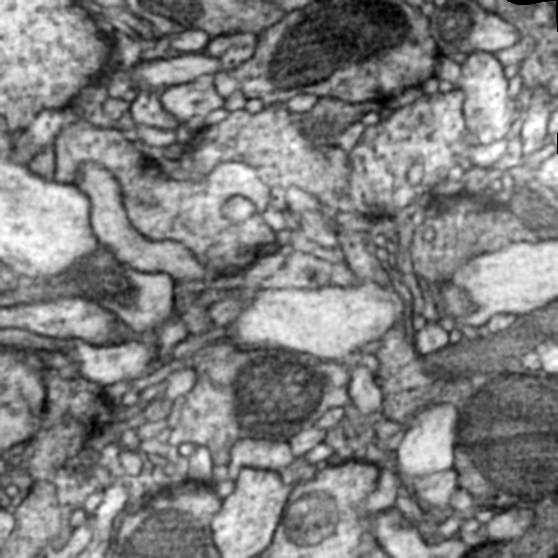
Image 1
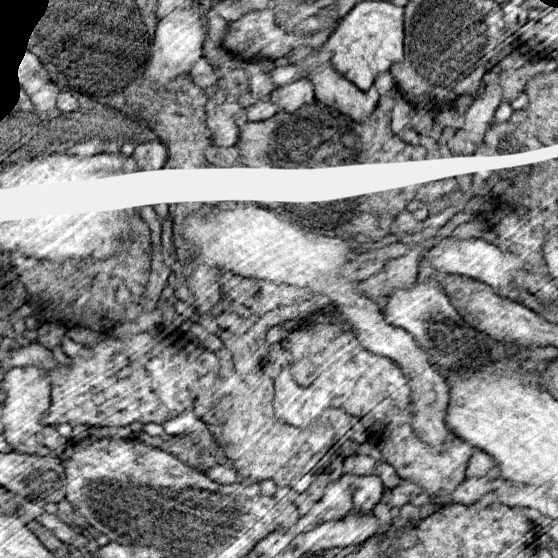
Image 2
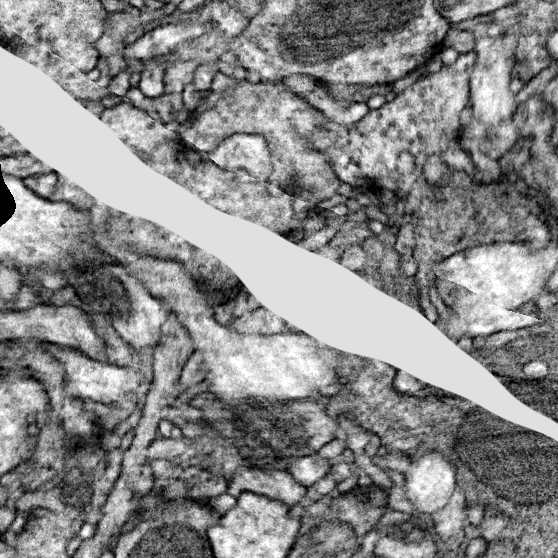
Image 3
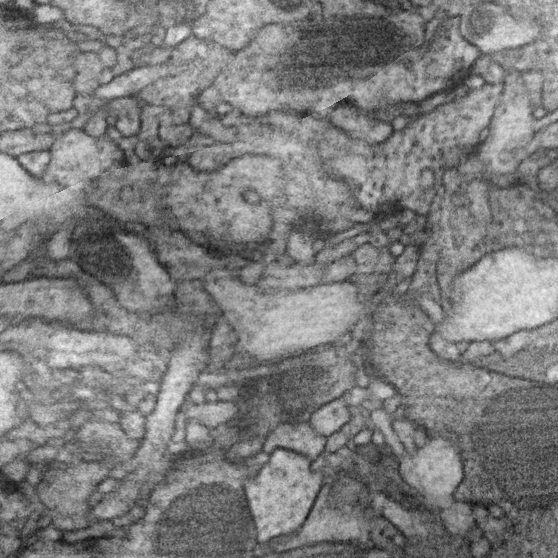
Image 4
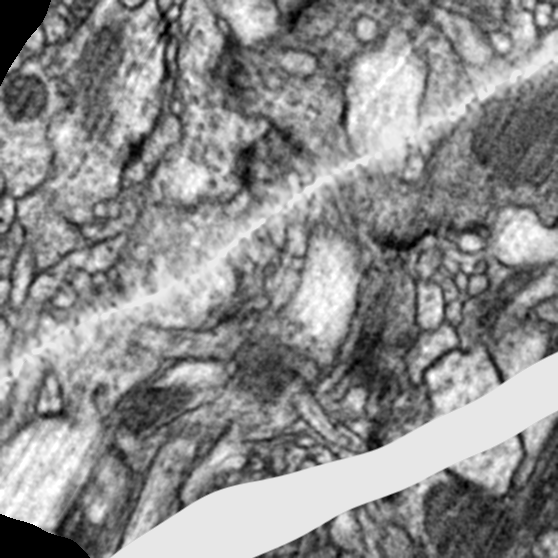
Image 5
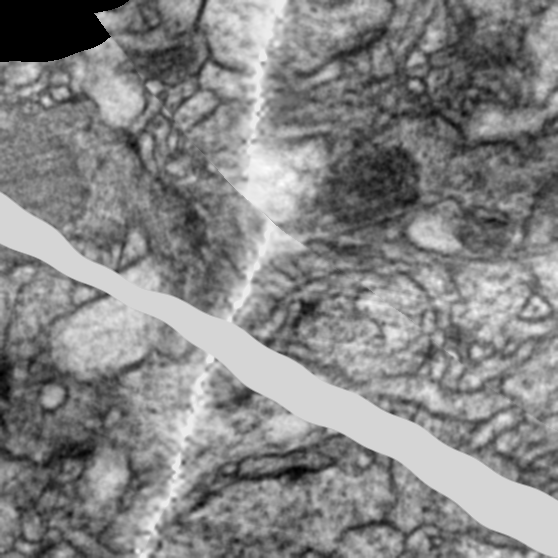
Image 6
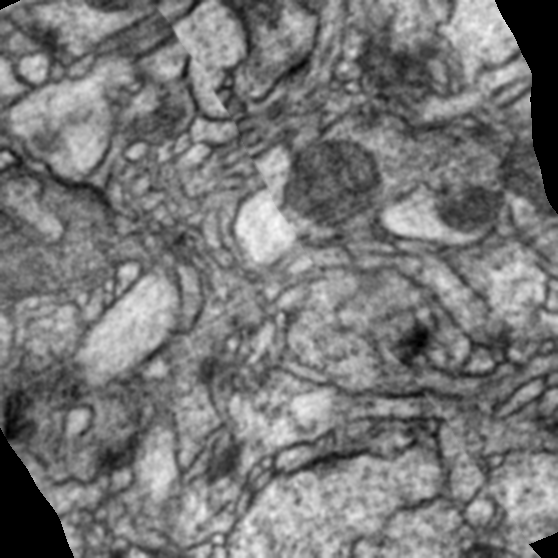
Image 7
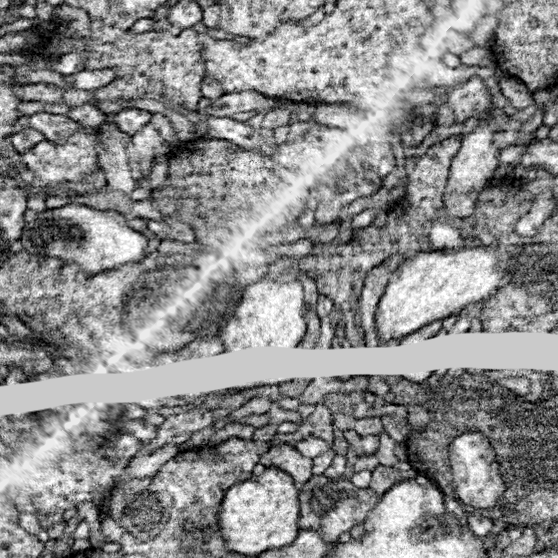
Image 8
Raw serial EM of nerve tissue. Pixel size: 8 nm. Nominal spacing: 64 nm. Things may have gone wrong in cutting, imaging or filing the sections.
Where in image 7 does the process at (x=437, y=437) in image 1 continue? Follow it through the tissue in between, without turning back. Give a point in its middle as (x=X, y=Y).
(x=70, y=123)

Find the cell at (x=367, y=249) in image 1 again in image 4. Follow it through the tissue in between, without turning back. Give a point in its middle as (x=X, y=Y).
(x=553, y=460)

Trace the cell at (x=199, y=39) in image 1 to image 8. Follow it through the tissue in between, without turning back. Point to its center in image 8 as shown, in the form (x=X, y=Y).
(x=188, y=12)

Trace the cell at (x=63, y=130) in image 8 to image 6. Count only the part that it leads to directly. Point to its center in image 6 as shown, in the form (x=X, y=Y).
(x=518, y=328)

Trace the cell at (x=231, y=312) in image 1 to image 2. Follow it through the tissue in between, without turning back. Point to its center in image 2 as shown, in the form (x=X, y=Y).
(x=358, y=268)

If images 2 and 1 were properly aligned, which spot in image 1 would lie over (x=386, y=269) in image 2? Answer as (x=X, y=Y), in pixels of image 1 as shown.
(x=185, y=328)

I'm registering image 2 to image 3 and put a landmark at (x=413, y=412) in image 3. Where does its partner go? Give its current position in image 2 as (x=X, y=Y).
(x=164, y=117)

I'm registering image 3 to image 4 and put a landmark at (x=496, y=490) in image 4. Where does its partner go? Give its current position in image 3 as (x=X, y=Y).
(x=490, y=490)

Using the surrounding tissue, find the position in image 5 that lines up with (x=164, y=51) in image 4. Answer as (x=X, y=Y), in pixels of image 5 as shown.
(x=16, y=229)

